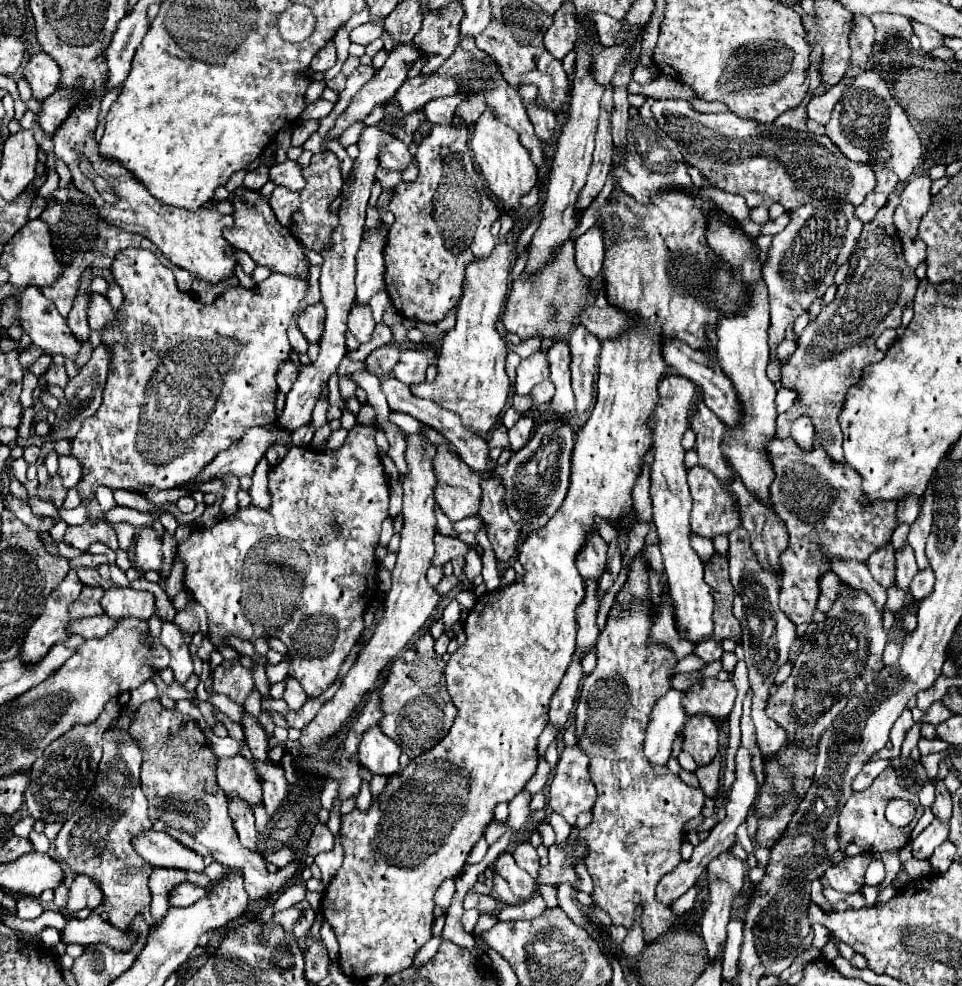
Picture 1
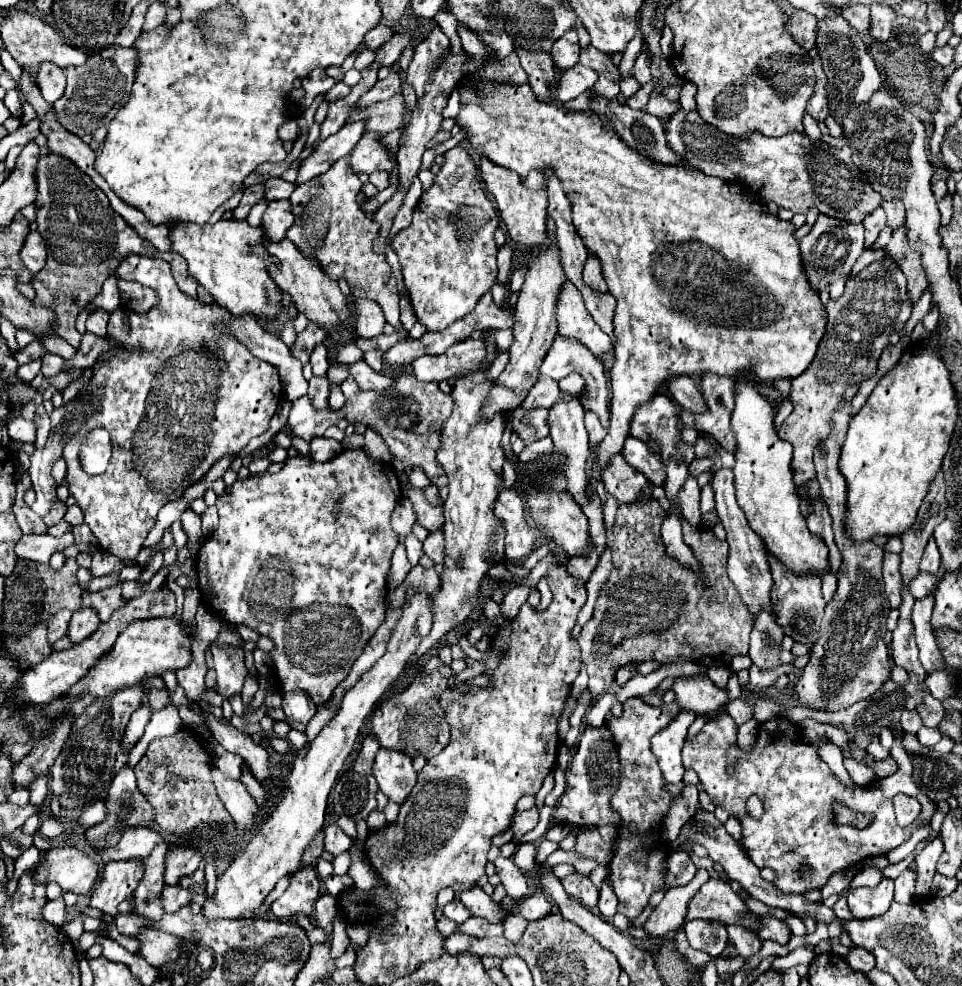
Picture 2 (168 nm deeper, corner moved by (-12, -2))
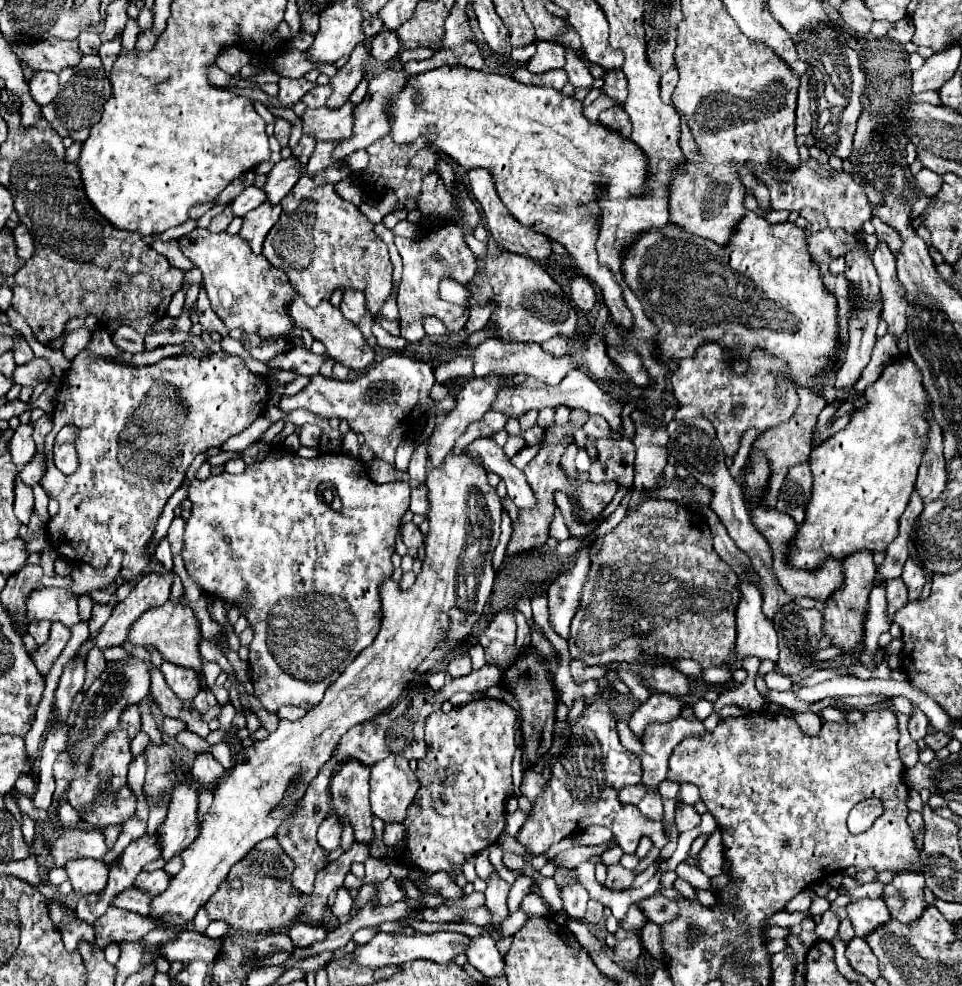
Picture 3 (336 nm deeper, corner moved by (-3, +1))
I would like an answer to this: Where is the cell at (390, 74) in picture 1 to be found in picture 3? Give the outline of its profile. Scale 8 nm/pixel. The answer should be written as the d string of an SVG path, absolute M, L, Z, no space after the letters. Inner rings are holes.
M296 156L288 160L280 160L272 172L268 174L268 182L264 184L264 190L268 192L268 200L278 204L284 194L288 194L294 184L300 180L300 176L306 172L306 168L300 164Z

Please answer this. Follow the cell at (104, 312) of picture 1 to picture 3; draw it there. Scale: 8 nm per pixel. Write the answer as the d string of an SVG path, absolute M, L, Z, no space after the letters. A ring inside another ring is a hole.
M82 326L82 328L70 332L70 334L64 338L62 352L66 354L68 360L72 360L78 352L82 352L82 350L86 348L86 344L90 342L90 338L92 338L92 330L86 328L86 326Z

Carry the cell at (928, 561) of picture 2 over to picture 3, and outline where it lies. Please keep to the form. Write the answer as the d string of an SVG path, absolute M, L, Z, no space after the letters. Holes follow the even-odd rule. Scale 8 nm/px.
M910 556L908 562L904 564L904 572L902 572L900 578L904 578L904 582L908 586L908 600L918 600L918 596L920 596L924 584L926 584L926 572L916 562L914 556Z

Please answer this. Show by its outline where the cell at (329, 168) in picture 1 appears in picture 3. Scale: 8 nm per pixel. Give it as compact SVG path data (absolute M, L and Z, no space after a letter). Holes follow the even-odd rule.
M302 176L296 186L292 188L292 192L288 196L282 198L282 216L280 220L274 224L272 232L268 232L266 240L264 240L264 256L280 270L286 272L290 284L294 286L294 290L304 296L308 306L316 306L320 300L330 298L330 294L334 290L360 290L366 294L368 300L368 310L372 314L378 314L382 304L388 300L390 292L392 292L392 266L388 260L388 248L386 244L372 232L372 222L360 212L358 206L354 206L352 202L344 200L342 196L338 196L338 192L334 190L334 184L326 184L326 186L318 186L310 176Z

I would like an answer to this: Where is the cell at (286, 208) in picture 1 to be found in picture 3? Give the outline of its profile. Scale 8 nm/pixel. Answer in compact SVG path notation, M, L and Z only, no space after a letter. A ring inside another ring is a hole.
M264 202L264 204L260 204L258 208L254 208L252 212L248 212L244 216L244 226L240 230L240 236L244 236L250 242L252 250L256 254L262 254L264 236L276 224L276 220L280 218L280 212L282 212L282 206L280 204Z

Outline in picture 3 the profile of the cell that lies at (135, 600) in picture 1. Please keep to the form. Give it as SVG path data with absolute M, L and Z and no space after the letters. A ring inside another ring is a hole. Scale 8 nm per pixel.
M36 588L28 600L28 622L50 620L74 626L80 622L78 596L66 588Z

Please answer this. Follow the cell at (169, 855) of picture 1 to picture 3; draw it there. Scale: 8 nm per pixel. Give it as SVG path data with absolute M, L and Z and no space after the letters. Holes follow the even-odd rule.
M66 828L60 838L50 842L50 852L54 856L54 868L62 868L66 860L72 858L94 858L102 860L110 848L106 846L106 836L100 830L80 830Z

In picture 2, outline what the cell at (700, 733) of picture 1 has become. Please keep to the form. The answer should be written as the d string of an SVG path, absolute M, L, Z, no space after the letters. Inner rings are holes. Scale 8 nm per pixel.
M719 713L717 719L711 719L693 739L685 741L683 767L693 769L699 775L699 781L701 781L705 793L711 797L713 805L729 811L729 815L739 819L739 823L741 823L741 847L745 849L749 859L755 863L755 867L759 867L759 869L767 867L767 869L773 869L777 873L777 879L773 881L773 887L777 887L777 891L781 891L783 895L801 895L801 893L807 893L811 889L821 889L833 873L849 869L849 867L861 863L867 857L887 855L897 845L905 843L911 837L913 829L923 819L931 819L931 815L935 811L935 803L929 803L929 799L925 799L925 795L921 795L921 789L913 783L913 753L907 753L905 747L901 745L901 737L903 737L901 723L897 727L891 727L891 733L895 737L895 743L889 749L889 753L895 759L899 771L895 771L889 777L875 779L867 787L855 787L855 789L843 785L831 773L827 763L819 757L817 749L823 747L829 739L825 735L815 739L815 741L801 739L801 733L797 731L795 723L791 719L787 719L787 717L773 717L773 719L767 719L765 723L759 723L757 741L755 741L753 749L749 753L743 753L739 749L739 745L737 745L737 725L735 725L735 721L727 713ZM729 765L733 765L733 769L735 769L733 775L727 773ZM897 793L911 795L921 803L921 819L919 819L919 823L913 823L913 825L907 825L907 827L899 827L895 823L891 799ZM751 795L757 795L761 799L761 803L763 803L763 815L759 819L751 817L749 811L745 809L745 803L747 803L747 799ZM833 803L841 803L841 805L849 807L855 813L873 813L875 819L873 819L871 827L867 827L867 829L835 825L833 823ZM803 865L809 867L809 873L799 871Z

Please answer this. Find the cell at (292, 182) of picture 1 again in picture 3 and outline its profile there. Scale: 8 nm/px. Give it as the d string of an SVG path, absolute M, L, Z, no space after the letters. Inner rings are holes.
M248 186L248 188L244 188L244 192L232 202L234 216L244 216L246 212L254 210L256 206L260 206L264 200L266 200L264 188L258 188L258 186Z

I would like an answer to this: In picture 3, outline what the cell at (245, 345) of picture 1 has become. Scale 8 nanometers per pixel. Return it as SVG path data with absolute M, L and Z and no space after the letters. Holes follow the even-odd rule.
M85 348L72 360L70 370L62 378L56 408L52 412L54 428L46 436L48 470L42 478L44 490L50 498L60 502L60 512L48 522L48 534L52 546L62 558L88 562L94 568L104 568L110 556L120 548L124 550L122 576L124 580L136 580L148 570L150 558L144 556L144 548L154 534L156 520L166 500L184 482L186 470L192 460L220 444L226 438L248 428L270 400L270 388L266 378L250 372L240 356L228 352L208 352L202 356L170 356L152 366L128 366L108 362ZM76 424L80 434L76 440L80 466L74 474L62 474L54 464L54 438L62 426Z

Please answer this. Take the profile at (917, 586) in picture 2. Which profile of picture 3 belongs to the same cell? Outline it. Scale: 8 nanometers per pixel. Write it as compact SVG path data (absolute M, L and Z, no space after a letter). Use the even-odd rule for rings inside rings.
M892 578L886 582L886 600L888 600L888 614L890 618L898 608L902 608L908 600L908 588L902 578Z

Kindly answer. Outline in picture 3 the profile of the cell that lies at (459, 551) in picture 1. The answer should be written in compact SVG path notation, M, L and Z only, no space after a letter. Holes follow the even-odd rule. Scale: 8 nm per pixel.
M408 522L402 526L402 540L408 548L424 548L424 534L414 522Z

